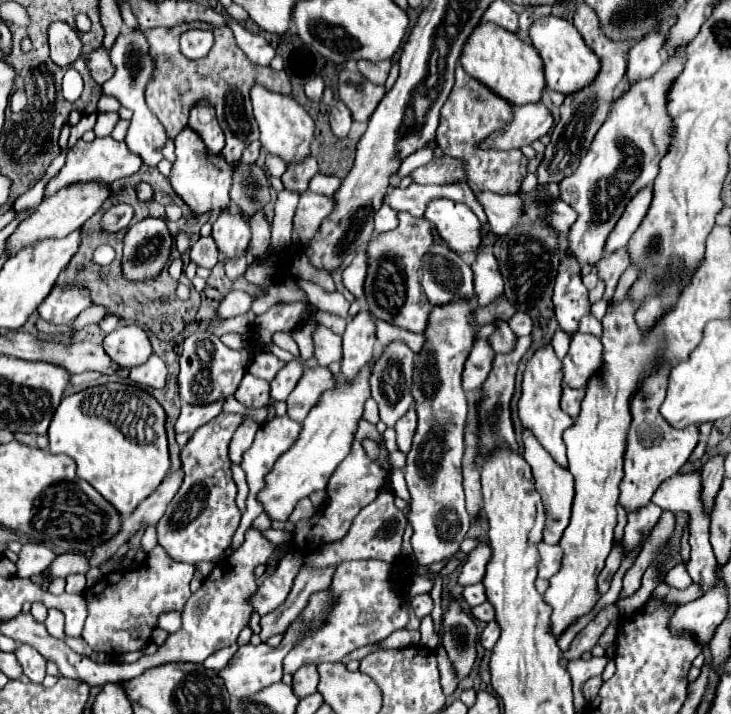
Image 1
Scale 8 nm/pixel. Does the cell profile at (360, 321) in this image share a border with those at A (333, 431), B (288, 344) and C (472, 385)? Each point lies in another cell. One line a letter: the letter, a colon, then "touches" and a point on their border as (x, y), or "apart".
A: touches (356, 376)
B: apart
C: apart

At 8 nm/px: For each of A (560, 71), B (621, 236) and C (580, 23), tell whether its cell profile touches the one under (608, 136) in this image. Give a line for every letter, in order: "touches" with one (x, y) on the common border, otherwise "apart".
A: apart
B: touches (621, 215)
C: touches (592, 141)

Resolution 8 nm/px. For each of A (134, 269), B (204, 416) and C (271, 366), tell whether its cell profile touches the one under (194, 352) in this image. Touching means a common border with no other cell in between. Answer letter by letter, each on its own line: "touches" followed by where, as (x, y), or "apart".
A: apart
B: touches (201, 405)
C: touches (250, 362)

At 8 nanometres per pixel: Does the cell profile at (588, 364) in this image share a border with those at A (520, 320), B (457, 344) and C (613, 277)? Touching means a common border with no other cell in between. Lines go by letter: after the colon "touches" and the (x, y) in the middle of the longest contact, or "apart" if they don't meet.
A: apart
B: apart
C: apart

